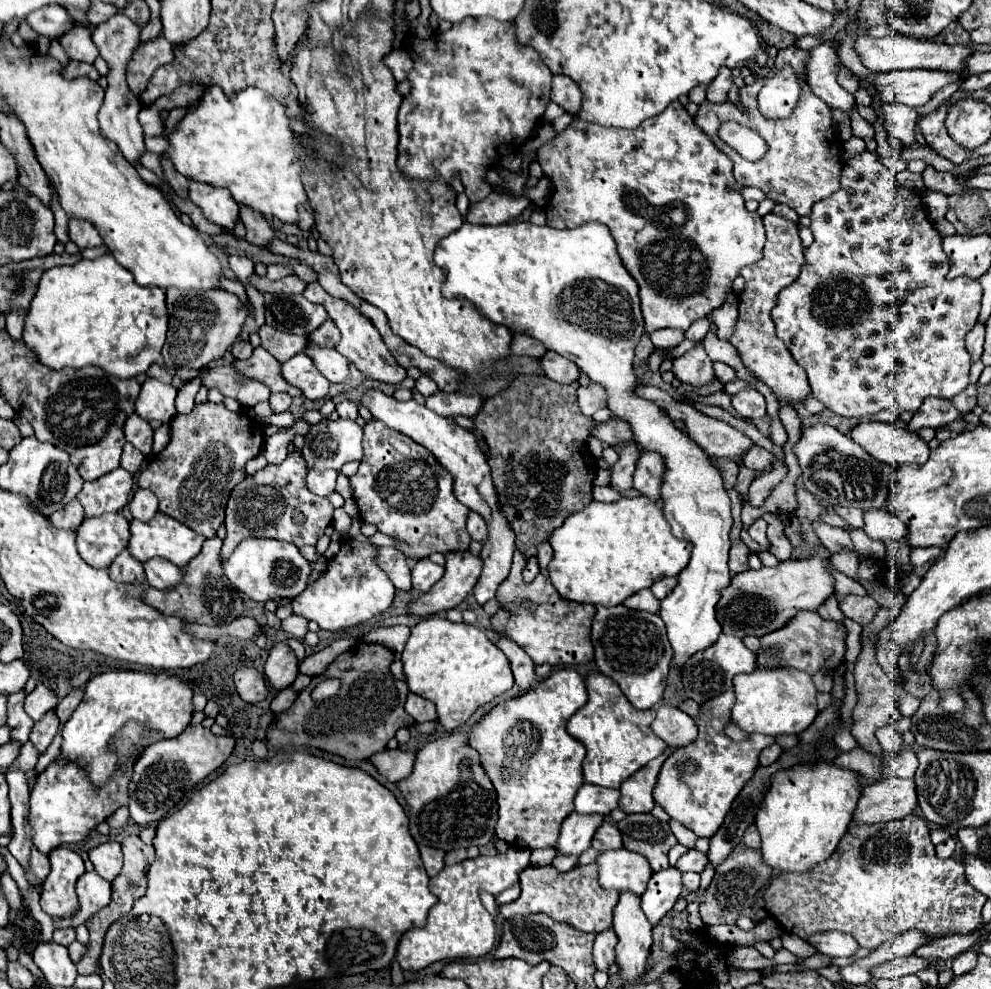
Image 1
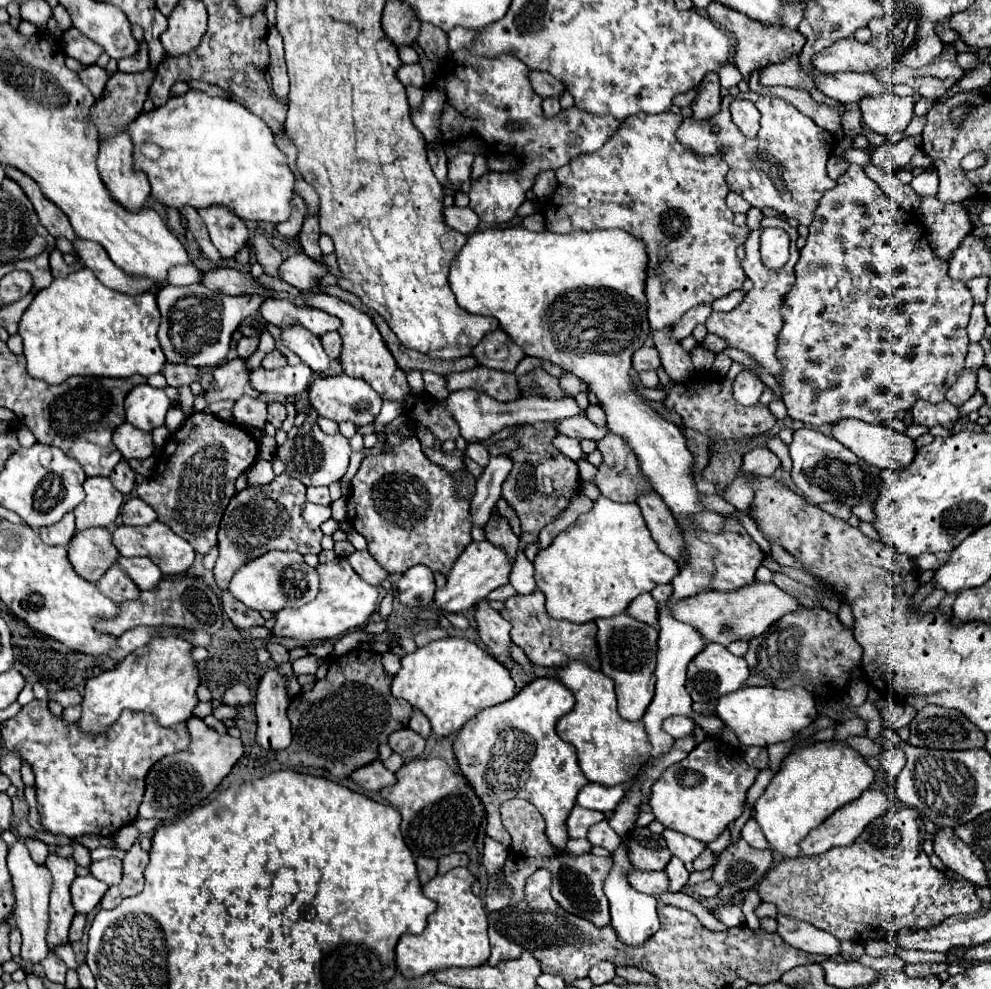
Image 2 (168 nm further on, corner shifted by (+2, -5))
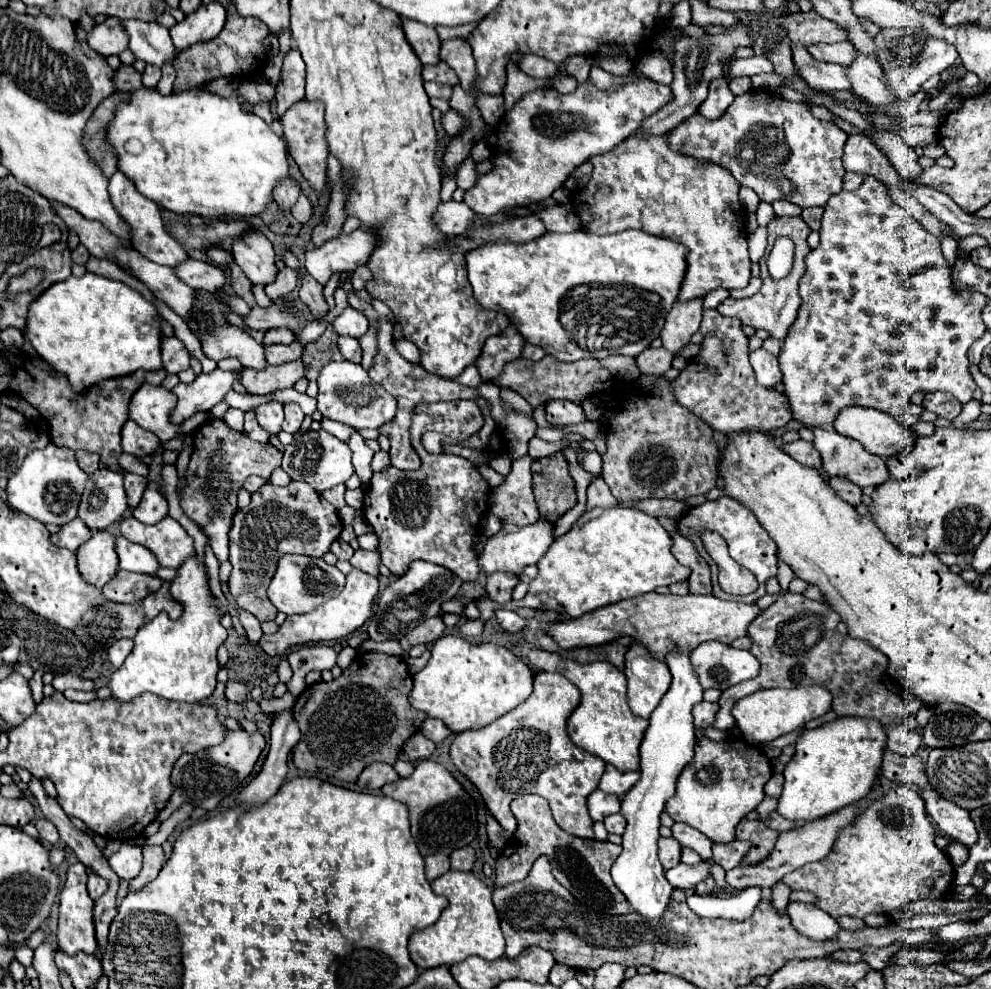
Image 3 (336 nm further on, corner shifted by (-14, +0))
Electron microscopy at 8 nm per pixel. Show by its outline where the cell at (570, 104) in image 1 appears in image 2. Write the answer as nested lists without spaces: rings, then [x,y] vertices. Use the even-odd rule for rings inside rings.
[[[530,71],[528,79],[530,79],[532,89],[542,97],[560,97],[564,91],[562,83],[544,71]]]

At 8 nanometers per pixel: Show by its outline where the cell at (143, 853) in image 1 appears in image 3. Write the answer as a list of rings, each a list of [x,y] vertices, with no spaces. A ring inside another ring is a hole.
[[[144,846],[142,850],[144,850],[144,868],[134,880],[130,880],[128,892],[142,890],[148,882],[152,882],[158,876],[158,872],[164,864],[164,852],[160,846]]]

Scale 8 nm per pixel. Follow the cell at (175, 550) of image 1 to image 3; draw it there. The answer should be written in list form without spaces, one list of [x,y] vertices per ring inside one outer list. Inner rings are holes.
[[[128,516],[120,522],[120,532],[126,540],[134,544],[142,544],[150,552],[154,552],[160,566],[180,568],[190,556],[196,554],[194,540],[170,516],[152,526],[142,524],[136,518]]]

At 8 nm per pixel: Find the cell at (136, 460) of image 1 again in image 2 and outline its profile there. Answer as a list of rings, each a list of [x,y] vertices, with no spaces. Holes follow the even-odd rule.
[[[122,459],[122,461],[114,467],[110,479],[112,479],[112,485],[114,485],[122,495],[130,495],[132,489],[134,489],[134,475],[136,475],[136,473],[134,473],[134,471],[128,467],[128,463]]]

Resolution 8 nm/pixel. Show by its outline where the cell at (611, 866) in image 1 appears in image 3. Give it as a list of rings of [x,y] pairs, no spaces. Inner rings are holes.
[[[700,862],[698,866],[686,866],[686,864],[678,864],[670,870],[664,872],[666,880],[674,886],[674,888],[680,888],[680,890],[694,890],[696,884],[700,880],[704,880],[708,876],[708,864],[706,862]]]

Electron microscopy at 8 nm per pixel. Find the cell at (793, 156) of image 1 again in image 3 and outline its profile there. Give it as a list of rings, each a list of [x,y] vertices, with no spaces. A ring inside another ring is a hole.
[[[750,90],[742,96],[736,96],[732,106],[718,120],[706,120],[700,114],[686,118],[670,132],[670,146],[680,154],[702,158],[728,168],[742,186],[752,188],[764,202],[772,204],[774,200],[786,200],[800,208],[814,208],[826,206],[828,198],[842,190],[842,148],[846,144],[846,138],[848,134],[834,122],[814,118],[808,102],[790,102],[778,96]]]

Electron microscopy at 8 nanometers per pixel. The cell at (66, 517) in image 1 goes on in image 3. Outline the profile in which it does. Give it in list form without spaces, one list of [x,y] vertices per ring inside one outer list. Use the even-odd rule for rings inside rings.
[[[74,518],[72,522],[66,522],[64,526],[60,526],[58,534],[52,534],[52,542],[56,546],[64,546],[64,548],[76,552],[90,536],[92,534],[90,534],[88,526],[84,526],[84,522],[80,518]]]

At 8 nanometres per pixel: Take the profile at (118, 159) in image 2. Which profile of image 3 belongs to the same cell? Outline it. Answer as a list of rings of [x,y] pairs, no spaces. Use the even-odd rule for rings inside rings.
[[[116,170],[116,174],[112,174],[110,178],[110,186],[108,186],[110,198],[116,206],[116,210],[120,212],[120,216],[132,226],[132,240],[134,240],[134,248],[138,252],[142,252],[146,258],[150,258],[156,264],[166,264],[166,266],[178,266],[182,262],[186,262],[190,256],[188,252],[164,230],[164,222],[160,216],[160,206],[156,206],[156,202],[144,198],[132,180],[128,180],[126,174],[122,174],[120,170]]]

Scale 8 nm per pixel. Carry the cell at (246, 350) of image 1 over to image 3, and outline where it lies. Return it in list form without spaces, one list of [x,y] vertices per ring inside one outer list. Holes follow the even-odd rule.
[[[276,328],[276,330],[268,330],[268,332],[264,334],[262,346],[268,348],[268,346],[272,346],[272,344],[290,344],[290,342],[294,342],[294,340],[296,340],[294,332],[286,330],[286,328]]]

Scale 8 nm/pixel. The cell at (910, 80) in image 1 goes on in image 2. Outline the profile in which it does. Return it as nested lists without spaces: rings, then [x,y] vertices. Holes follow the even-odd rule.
[[[870,73],[818,75],[816,89],[842,105],[850,101],[860,101],[864,95],[878,95],[886,91],[886,87]]]

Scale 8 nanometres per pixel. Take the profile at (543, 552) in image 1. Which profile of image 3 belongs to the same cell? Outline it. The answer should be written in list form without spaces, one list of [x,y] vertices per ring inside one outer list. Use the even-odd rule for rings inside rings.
[[[598,476],[590,486],[588,486],[588,500],[586,500],[586,510],[592,508],[612,508],[618,506],[618,500],[612,496],[604,480]]]

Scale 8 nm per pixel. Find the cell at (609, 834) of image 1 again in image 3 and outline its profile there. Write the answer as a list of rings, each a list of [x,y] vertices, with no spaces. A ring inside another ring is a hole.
[[[612,814],[612,816],[606,816],[606,818],[604,818],[604,826],[606,826],[606,830],[608,830],[610,834],[622,836],[624,830],[626,830],[626,820],[624,820],[622,814]]]

